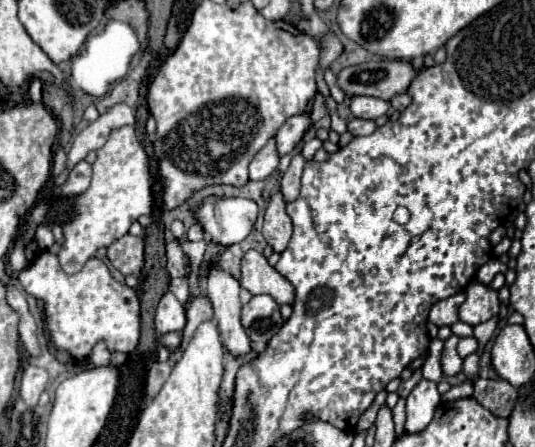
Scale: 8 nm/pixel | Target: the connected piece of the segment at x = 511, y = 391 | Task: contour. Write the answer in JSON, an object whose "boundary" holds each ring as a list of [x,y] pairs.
{"boundary":[[[478,378],[474,384],[474,398],[486,406],[490,412],[494,412],[496,416],[510,416],[512,404],[516,400],[516,388],[506,382],[506,380],[486,380],[486,378]]]}

